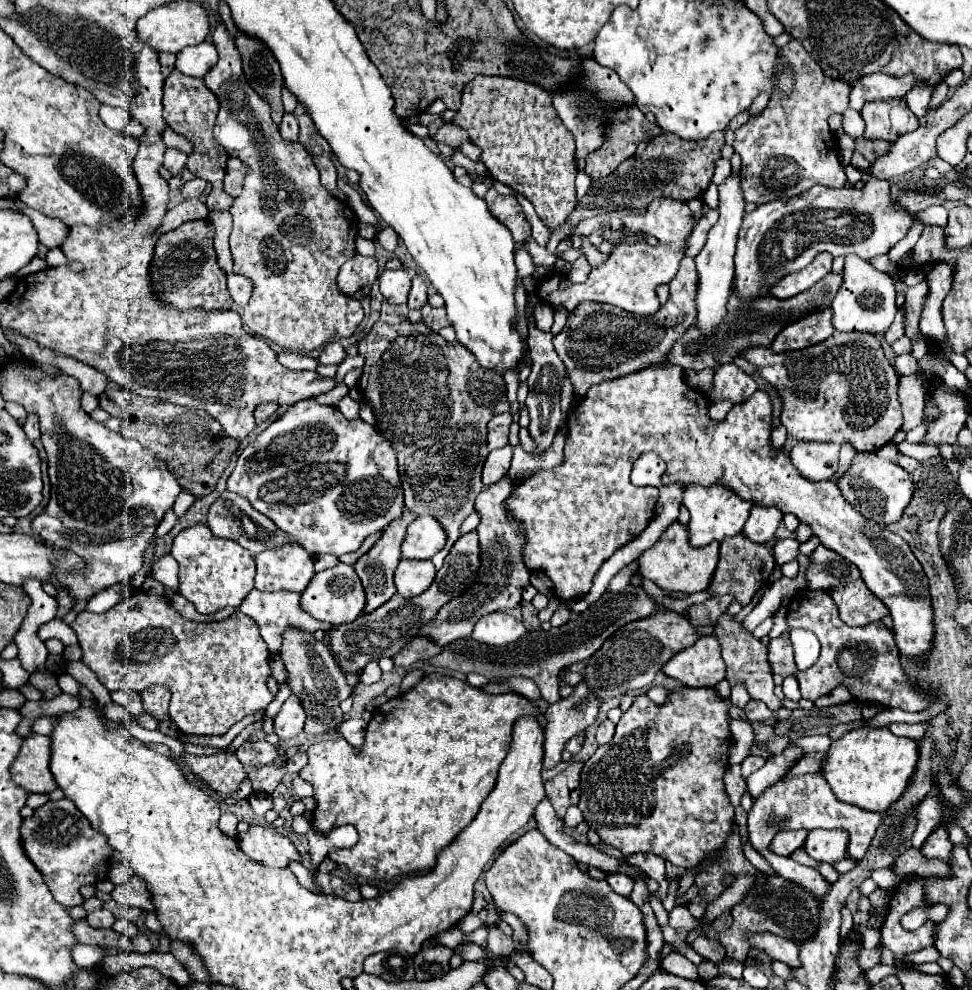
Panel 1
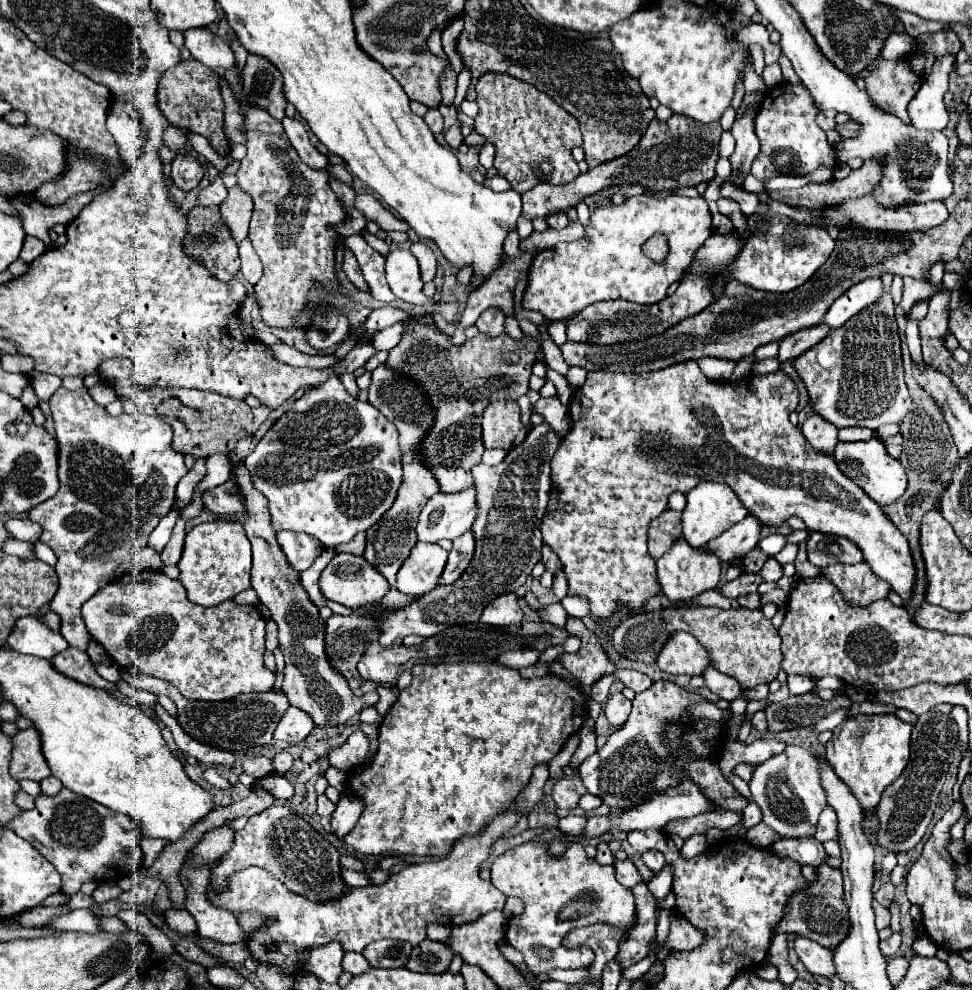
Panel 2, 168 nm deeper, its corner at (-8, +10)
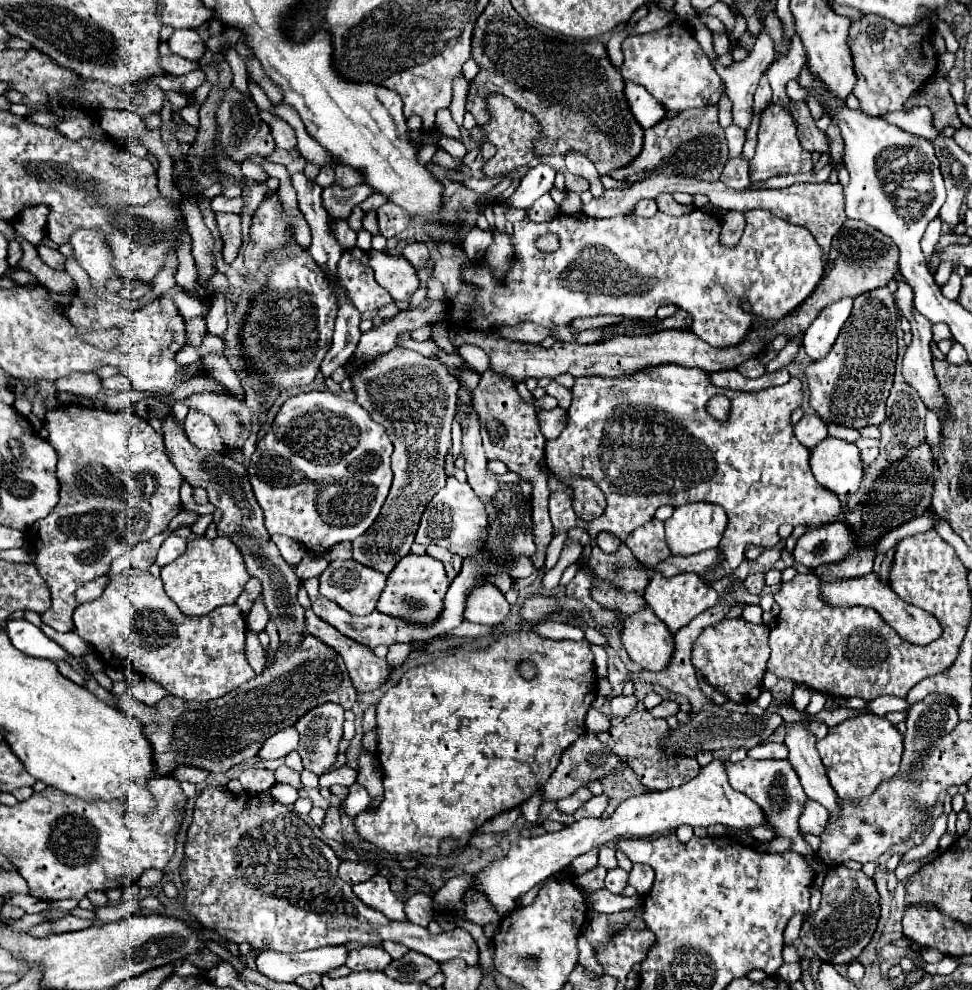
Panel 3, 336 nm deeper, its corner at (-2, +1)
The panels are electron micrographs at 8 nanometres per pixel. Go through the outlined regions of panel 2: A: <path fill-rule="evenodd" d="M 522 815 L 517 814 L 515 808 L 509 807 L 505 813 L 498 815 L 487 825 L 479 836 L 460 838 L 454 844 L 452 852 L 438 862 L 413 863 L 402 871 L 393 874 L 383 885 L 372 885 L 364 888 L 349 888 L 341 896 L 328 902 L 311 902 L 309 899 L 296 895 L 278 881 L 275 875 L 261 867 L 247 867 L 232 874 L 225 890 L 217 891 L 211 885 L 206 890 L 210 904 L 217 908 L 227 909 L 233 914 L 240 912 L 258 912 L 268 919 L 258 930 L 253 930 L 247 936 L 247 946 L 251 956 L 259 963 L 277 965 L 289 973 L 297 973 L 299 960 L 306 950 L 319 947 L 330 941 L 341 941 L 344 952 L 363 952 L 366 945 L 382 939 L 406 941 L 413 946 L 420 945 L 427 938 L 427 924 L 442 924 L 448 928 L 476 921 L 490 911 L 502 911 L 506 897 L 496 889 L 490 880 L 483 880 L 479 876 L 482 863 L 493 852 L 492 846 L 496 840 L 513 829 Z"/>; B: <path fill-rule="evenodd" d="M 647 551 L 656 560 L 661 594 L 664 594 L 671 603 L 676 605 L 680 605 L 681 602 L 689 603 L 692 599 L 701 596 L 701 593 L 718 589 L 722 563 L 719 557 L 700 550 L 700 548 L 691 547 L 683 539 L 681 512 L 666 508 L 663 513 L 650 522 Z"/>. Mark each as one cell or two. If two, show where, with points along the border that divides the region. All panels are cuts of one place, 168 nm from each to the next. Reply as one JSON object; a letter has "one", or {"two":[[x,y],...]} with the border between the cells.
{"A":"one","B":{"two":[[681,536],[668,549],[656,560]]}}

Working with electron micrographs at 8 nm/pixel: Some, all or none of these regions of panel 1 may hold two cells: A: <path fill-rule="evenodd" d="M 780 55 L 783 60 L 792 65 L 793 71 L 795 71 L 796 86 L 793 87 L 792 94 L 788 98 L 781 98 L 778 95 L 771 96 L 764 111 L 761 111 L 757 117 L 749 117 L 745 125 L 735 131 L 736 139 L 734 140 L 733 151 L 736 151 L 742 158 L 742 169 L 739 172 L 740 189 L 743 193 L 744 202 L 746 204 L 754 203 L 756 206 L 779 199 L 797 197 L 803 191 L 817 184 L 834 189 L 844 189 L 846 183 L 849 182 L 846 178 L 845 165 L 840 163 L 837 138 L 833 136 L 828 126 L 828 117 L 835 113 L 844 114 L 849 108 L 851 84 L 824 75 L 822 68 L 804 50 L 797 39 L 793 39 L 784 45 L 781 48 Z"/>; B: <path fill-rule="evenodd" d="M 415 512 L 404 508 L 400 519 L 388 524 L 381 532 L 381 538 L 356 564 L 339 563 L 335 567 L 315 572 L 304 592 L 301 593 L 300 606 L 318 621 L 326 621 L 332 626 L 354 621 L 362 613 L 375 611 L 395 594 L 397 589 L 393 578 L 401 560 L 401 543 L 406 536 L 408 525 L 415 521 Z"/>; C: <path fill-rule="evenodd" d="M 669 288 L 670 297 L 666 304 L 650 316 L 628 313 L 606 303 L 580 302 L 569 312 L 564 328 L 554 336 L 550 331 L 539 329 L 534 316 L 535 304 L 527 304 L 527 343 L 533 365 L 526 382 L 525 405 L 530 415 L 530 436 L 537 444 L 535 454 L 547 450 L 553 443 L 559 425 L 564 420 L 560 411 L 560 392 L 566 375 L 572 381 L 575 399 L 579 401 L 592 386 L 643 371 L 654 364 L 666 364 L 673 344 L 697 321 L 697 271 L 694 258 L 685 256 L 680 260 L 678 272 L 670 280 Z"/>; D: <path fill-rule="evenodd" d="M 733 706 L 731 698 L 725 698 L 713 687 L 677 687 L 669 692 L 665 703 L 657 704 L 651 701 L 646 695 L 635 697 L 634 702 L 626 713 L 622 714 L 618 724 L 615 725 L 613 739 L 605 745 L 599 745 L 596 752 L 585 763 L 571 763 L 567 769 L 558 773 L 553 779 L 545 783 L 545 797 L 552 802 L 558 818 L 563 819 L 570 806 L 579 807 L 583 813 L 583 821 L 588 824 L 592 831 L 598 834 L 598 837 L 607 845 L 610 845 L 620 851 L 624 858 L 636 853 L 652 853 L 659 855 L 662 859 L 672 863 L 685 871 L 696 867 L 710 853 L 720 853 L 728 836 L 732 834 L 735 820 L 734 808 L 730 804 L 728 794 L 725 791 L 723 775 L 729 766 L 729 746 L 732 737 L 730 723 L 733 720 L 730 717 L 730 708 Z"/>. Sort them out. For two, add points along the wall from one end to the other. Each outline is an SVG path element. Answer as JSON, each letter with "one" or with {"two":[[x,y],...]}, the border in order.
{"A":"one","B":{"two":[[353,565],[354,572],[362,585],[365,596],[362,612]]},"C":{"two":[[553,336],[553,349],[563,363],[567,374]]},"D":{"two":[[583,763],[579,776],[578,789],[580,793],[577,805]]}}

